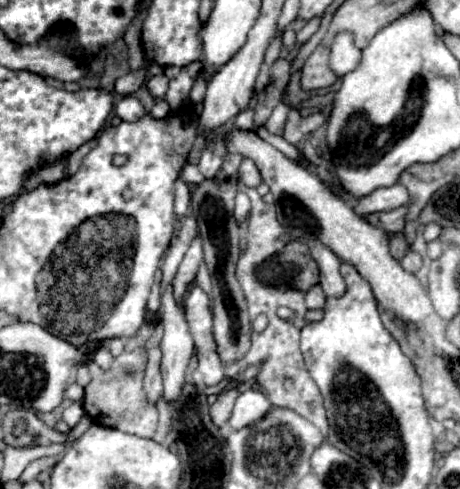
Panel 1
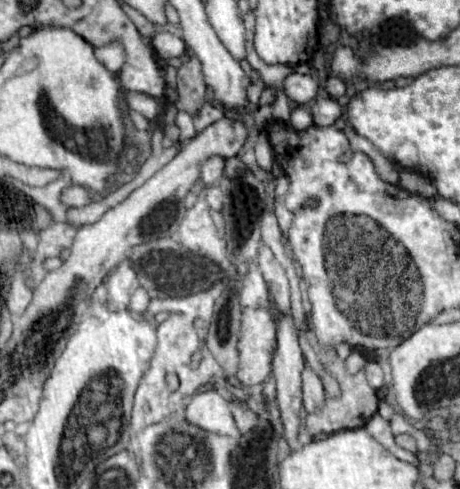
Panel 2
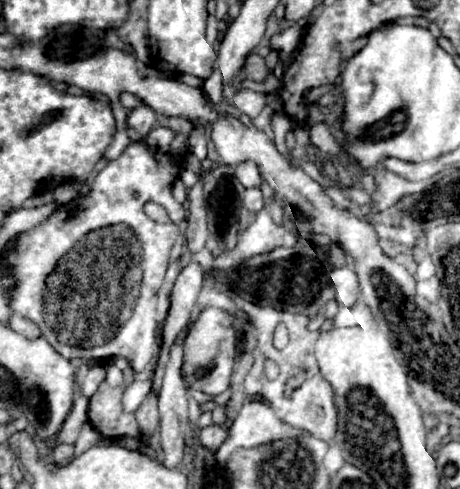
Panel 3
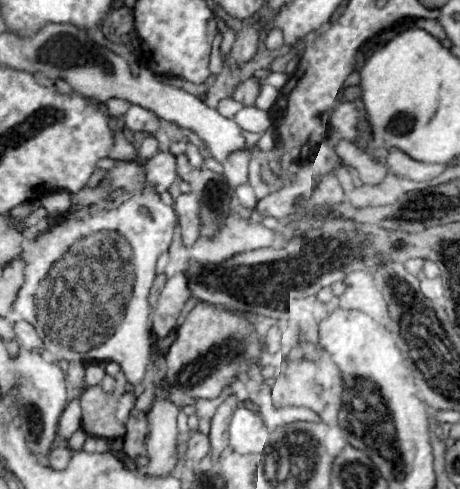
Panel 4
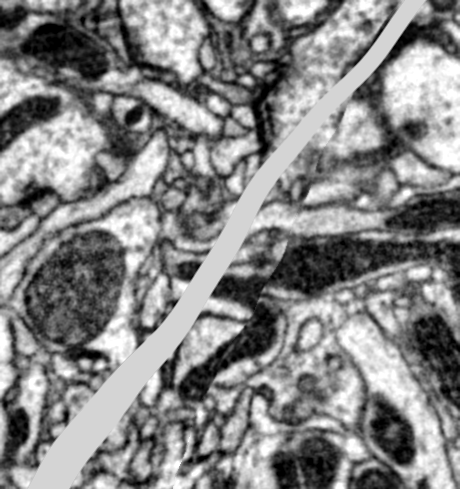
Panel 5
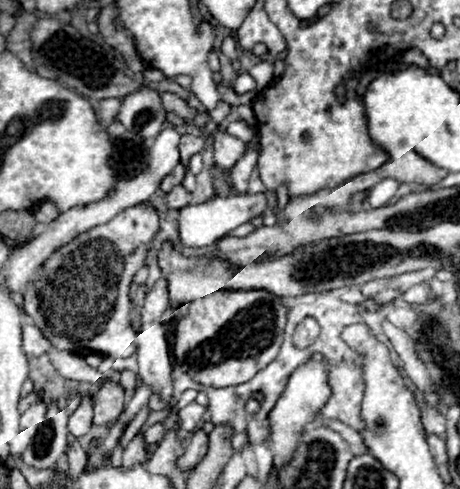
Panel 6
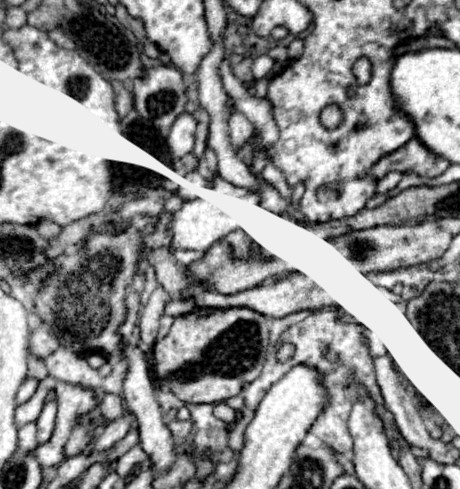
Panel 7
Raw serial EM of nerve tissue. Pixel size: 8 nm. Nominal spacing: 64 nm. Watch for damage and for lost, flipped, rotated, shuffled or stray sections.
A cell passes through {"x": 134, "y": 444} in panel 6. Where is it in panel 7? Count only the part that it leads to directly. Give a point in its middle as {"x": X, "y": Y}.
{"x": 113, "y": 484}

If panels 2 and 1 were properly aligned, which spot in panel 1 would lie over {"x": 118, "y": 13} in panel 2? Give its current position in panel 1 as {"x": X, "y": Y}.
{"x": 341, "y": 13}

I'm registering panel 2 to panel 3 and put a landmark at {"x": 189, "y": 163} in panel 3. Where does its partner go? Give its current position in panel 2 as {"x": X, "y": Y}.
{"x": 275, "y": 154}

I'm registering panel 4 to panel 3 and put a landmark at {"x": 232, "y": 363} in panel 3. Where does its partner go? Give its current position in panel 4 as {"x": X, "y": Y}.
{"x": 224, "y": 365}

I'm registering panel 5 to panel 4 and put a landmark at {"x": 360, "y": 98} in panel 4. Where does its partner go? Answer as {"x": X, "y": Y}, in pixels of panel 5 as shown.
{"x": 369, "y": 101}

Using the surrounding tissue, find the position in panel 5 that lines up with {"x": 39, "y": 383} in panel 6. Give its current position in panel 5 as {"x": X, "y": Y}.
{"x": 32, "y": 380}

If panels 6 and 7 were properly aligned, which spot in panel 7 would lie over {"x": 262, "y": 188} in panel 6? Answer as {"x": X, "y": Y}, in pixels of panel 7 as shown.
{"x": 280, "y": 170}

